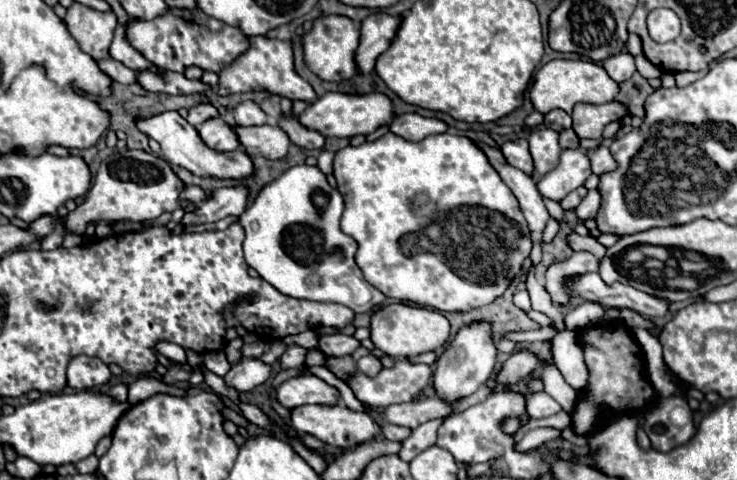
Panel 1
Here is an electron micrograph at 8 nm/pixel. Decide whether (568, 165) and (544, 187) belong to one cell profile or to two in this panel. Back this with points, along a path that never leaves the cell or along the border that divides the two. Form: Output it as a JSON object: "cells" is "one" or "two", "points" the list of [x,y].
{"cells":"one","points":[[558,179]]}

